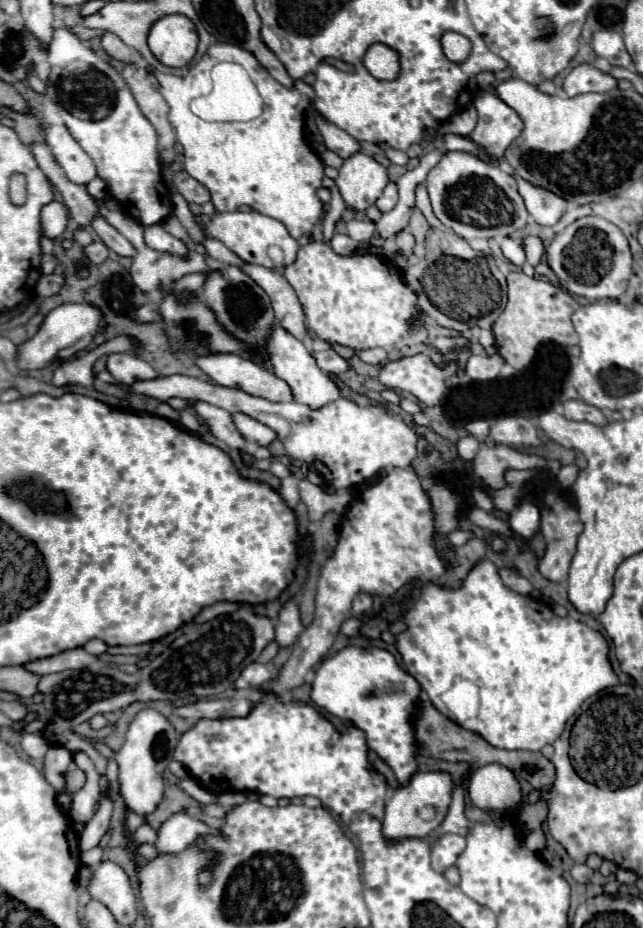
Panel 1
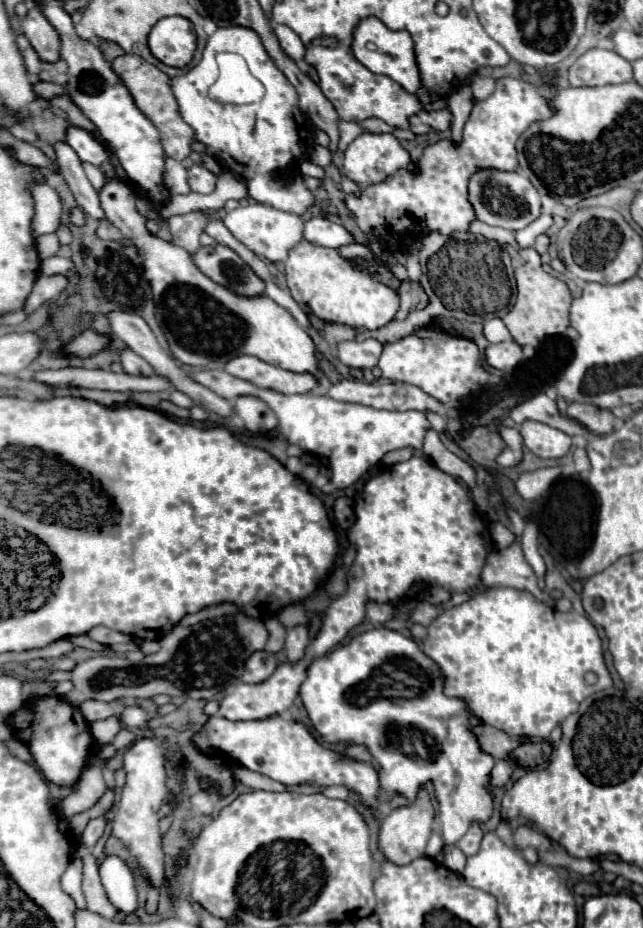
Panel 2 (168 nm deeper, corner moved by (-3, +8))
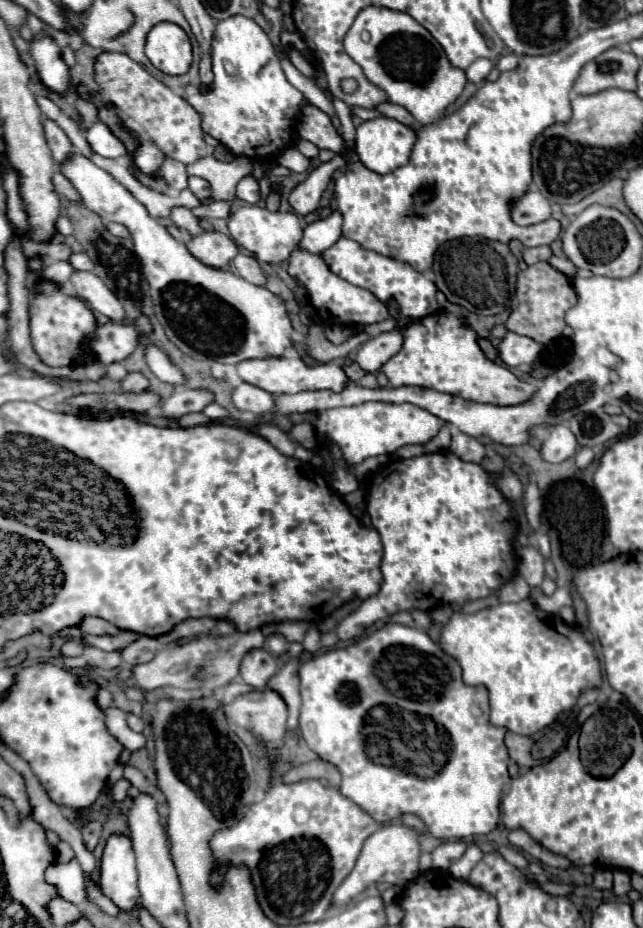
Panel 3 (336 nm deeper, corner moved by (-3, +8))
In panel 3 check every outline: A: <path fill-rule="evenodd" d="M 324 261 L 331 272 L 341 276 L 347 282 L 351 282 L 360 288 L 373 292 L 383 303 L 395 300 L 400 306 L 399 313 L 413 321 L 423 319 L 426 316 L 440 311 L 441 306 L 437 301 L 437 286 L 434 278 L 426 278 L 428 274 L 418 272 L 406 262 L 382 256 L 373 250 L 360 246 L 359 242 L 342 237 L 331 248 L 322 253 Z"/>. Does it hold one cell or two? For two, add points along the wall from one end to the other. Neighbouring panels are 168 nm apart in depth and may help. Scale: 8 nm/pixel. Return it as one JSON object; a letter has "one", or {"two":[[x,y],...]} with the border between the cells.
{"A":"one"}

